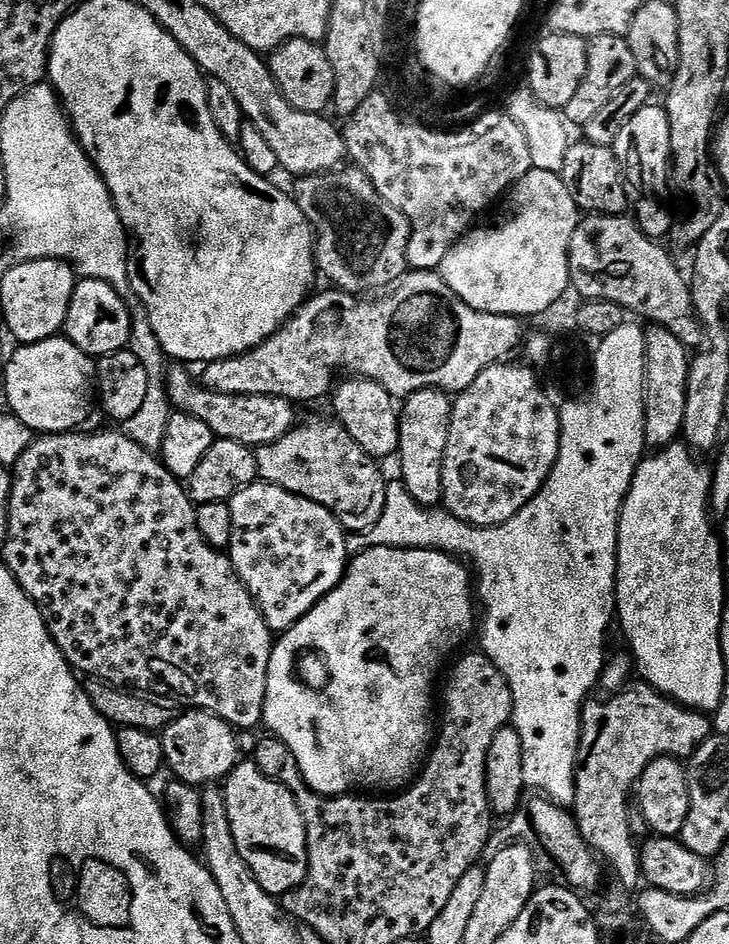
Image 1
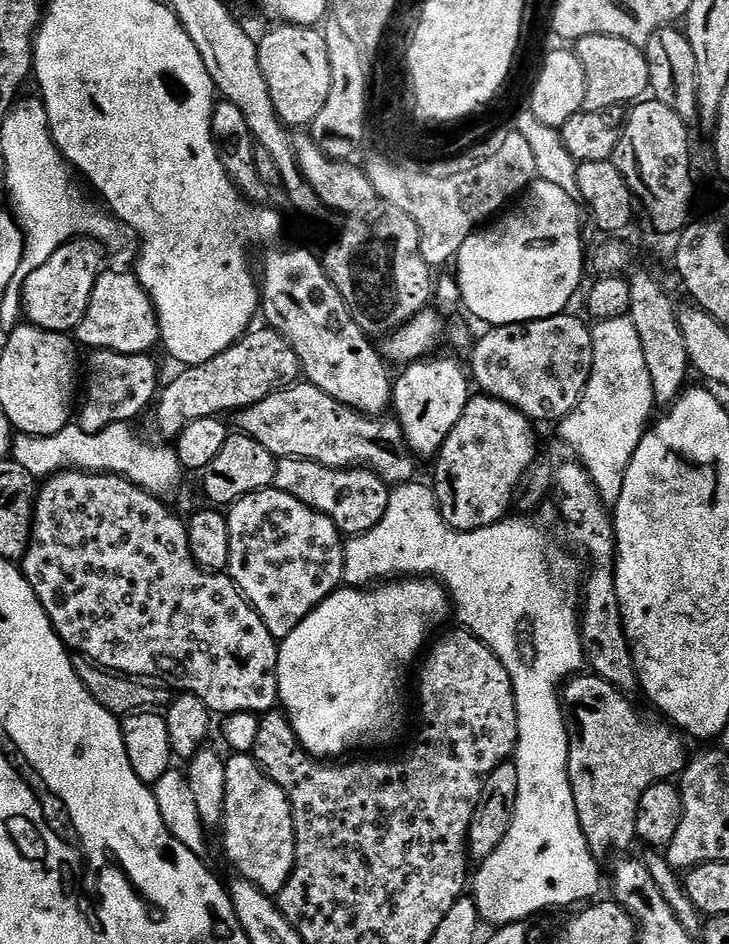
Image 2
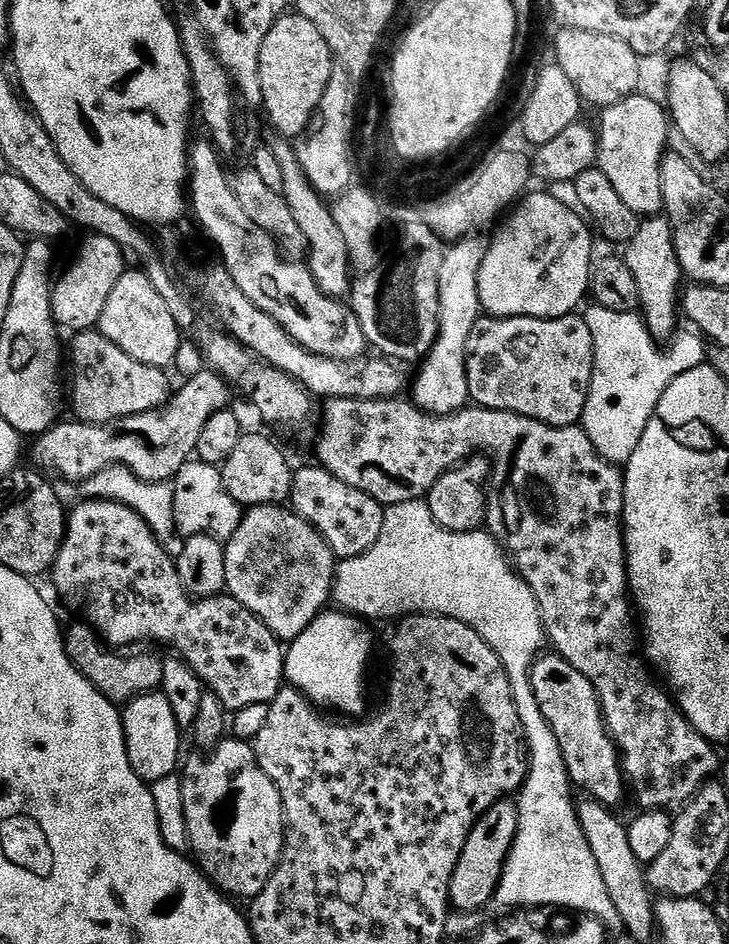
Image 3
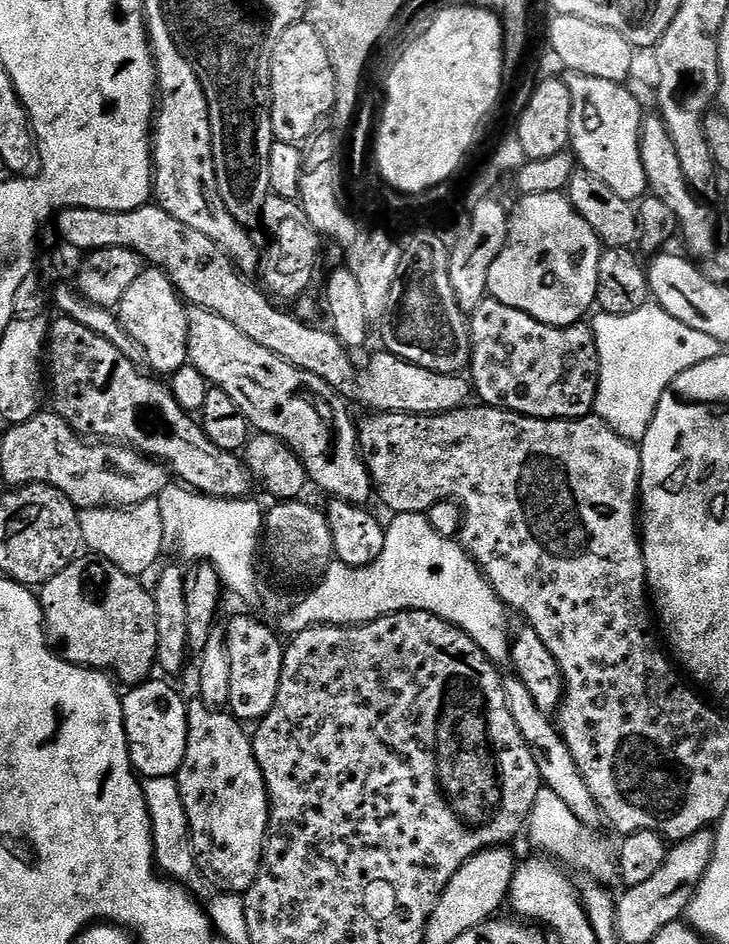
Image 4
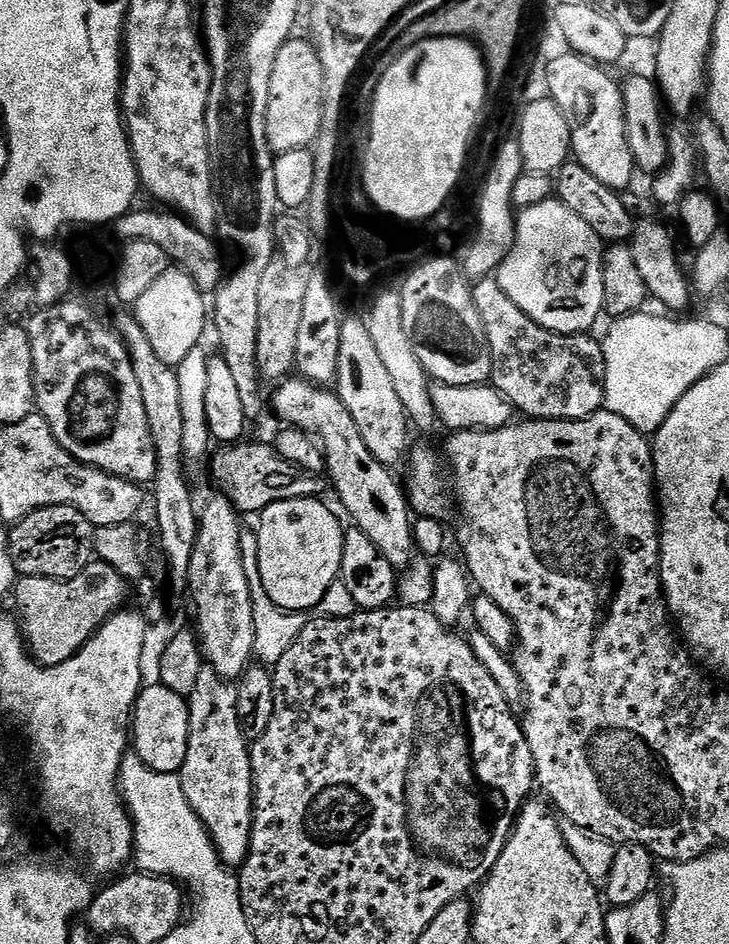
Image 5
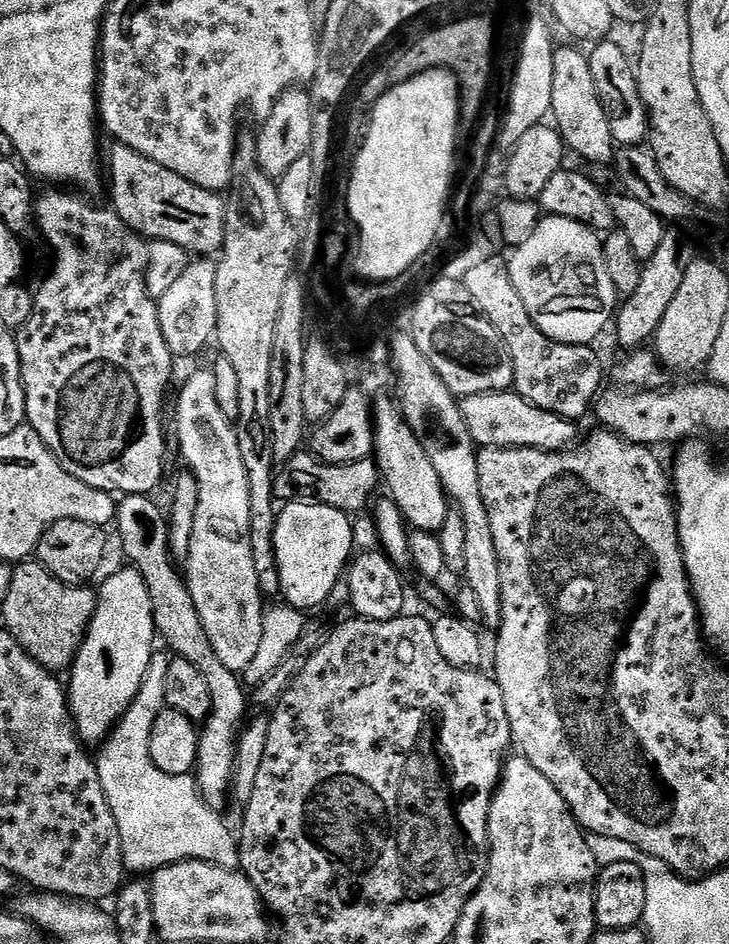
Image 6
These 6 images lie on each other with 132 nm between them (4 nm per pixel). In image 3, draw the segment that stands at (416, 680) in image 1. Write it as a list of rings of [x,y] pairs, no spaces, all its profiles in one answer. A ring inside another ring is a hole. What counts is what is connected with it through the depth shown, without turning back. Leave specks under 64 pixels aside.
[[[325,610],[298,634],[296,640],[287,645],[284,658],[284,674],[287,683],[321,710],[331,710],[348,718],[360,718],[365,715],[364,675],[368,672],[368,659],[372,656],[372,632],[359,616],[343,610]]]

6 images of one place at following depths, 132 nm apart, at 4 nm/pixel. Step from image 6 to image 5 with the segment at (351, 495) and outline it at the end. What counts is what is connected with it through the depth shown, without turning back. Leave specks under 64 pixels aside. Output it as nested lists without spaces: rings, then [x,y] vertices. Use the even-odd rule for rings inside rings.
[[[241,442],[225,447],[213,455],[212,476],[221,493],[227,496],[237,513],[254,512],[260,514],[272,503],[286,502],[287,499],[319,497],[321,477],[315,472],[307,472],[278,455],[275,447],[268,444],[248,444]]]

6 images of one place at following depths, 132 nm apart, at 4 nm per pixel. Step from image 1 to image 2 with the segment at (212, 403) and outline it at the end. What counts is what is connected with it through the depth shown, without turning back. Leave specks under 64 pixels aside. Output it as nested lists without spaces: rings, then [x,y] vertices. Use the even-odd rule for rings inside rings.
[[[297,382],[291,388],[283,388],[249,408],[241,408],[235,413],[234,420],[243,435],[254,438],[254,442],[262,442],[270,454],[277,458],[291,458],[294,460],[313,460],[322,466],[331,468],[368,468],[377,472],[385,484],[395,486],[410,484],[417,479],[416,463],[418,457],[406,442],[406,434],[402,430],[399,419],[391,415],[367,416],[356,412],[350,406],[330,398],[330,394],[322,394],[318,386],[307,382]]]

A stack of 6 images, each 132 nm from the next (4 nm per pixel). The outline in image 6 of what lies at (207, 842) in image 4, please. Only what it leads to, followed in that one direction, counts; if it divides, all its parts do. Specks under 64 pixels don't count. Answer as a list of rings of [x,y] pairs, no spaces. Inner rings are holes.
[[[151,495],[147,496],[124,496],[117,503],[116,519],[114,529],[120,535],[120,548],[124,551],[124,556],[131,567],[142,574],[142,582],[146,582],[146,591],[150,594],[150,610],[154,610],[154,626],[156,635],[169,648],[172,656],[181,656],[206,678],[206,686],[210,690],[210,714],[202,722],[198,735],[198,754],[196,755],[196,766],[194,775],[196,784],[200,788],[200,794],[204,801],[211,808],[217,810],[223,809],[224,799],[229,799],[230,789],[232,787],[232,767],[236,761],[236,742],[242,731],[242,725],[245,723],[246,715],[244,711],[248,708],[248,700],[244,697],[246,691],[241,677],[237,673],[230,671],[226,666],[222,666],[222,661],[218,659],[218,654],[214,654],[214,646],[210,646],[210,638],[206,638],[206,626],[202,626],[202,618],[198,618],[198,606],[194,606],[194,598],[188,589],[188,581],[175,568],[173,557],[168,550],[168,517],[163,507],[152,501]]]

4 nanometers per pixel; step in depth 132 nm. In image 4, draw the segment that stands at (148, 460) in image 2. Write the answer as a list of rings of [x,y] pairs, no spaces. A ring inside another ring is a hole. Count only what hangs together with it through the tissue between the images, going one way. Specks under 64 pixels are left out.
[[[159,499],[147,500],[132,508],[85,508],[80,512],[80,529],[83,547],[89,553],[114,562],[118,570],[137,578],[144,578],[152,567],[157,567],[156,559],[166,548]]]

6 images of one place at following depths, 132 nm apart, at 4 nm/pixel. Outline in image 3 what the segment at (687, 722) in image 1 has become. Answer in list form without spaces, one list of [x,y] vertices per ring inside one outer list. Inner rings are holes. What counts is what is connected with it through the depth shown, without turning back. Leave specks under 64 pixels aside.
[[[541,654],[532,663],[532,689],[534,698],[538,698],[538,710],[542,710],[554,738],[558,738],[568,778],[599,804],[617,806],[623,802],[624,792],[626,796],[626,777],[616,743],[604,724],[598,694],[586,674],[574,670],[558,654],[548,655]]]

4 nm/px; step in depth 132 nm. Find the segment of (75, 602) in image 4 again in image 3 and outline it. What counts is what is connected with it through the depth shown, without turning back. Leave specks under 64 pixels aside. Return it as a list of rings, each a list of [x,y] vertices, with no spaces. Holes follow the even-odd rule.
[[[87,623],[67,625],[64,632],[64,649],[70,658],[70,662],[85,676],[91,684],[102,693],[106,699],[117,706],[130,703],[134,698],[146,695],[147,692],[155,692],[162,682],[162,666],[164,660],[156,656],[119,656],[119,651],[109,650],[102,643],[101,637]]]

